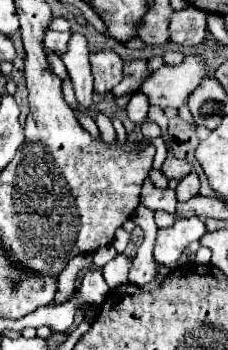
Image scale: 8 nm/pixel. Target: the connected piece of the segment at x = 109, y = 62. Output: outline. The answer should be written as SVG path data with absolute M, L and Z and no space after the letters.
M92 50L90 68L94 76L94 90L98 94L110 92L122 80L122 58L112 50Z

